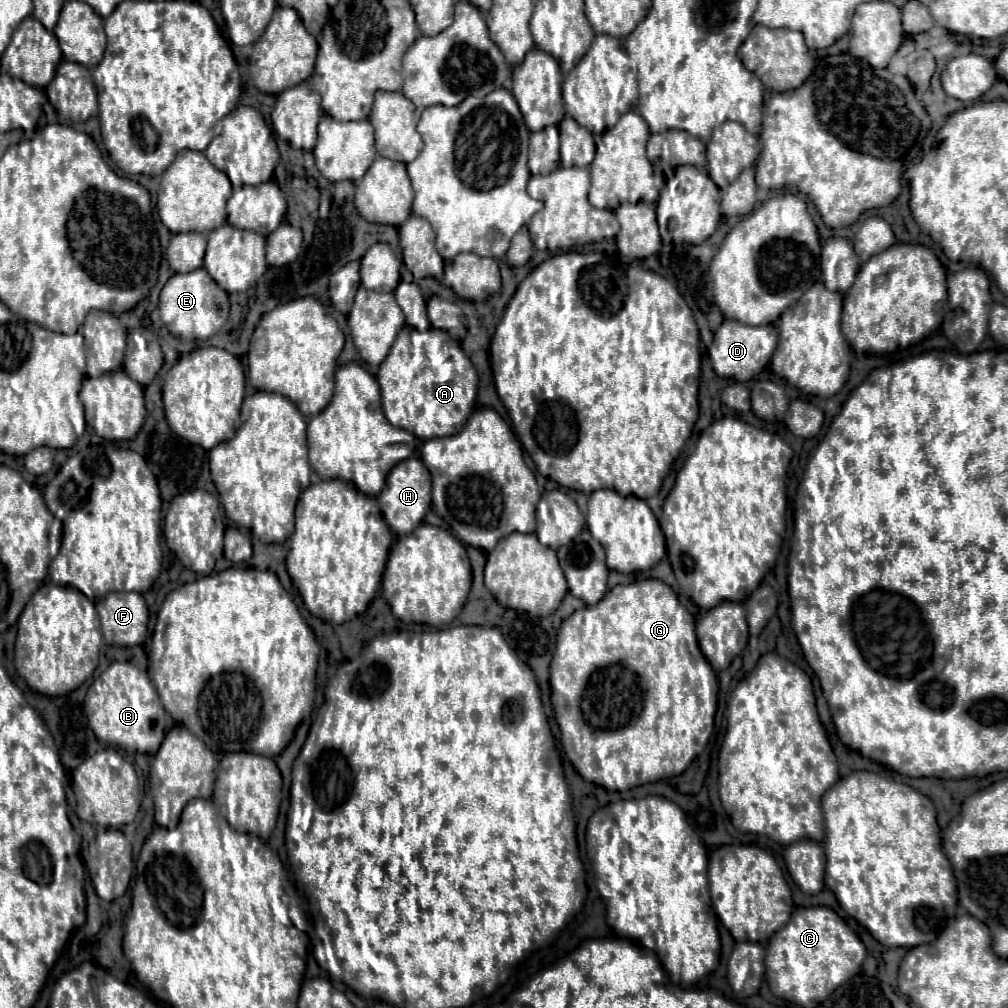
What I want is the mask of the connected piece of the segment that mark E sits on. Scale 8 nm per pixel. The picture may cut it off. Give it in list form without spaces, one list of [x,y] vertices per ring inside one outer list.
[[[201,267],[191,273],[175,273],[161,291],[159,313],[167,329],[181,339],[209,339],[215,335],[229,315],[229,297],[227,293],[209,277]]]

